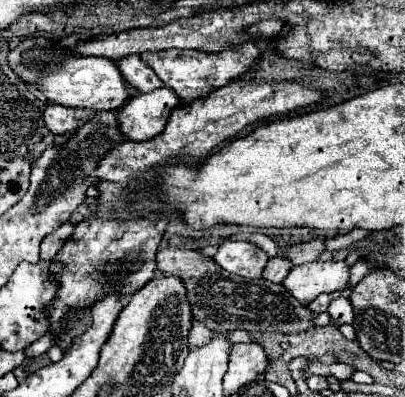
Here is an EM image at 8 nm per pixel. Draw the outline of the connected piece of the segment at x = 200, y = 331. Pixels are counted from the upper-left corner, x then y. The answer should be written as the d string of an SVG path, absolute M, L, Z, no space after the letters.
M194 321L194 323L192 323L190 337L188 337L188 341L190 341L190 347L196 347L198 343L202 345L206 339L210 339L210 333L208 333L206 325L202 325L200 321Z

